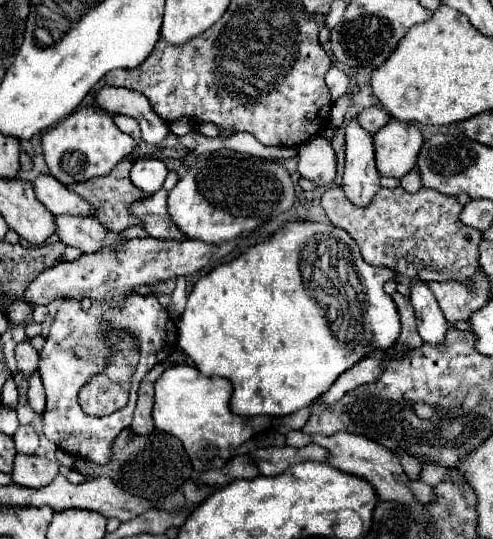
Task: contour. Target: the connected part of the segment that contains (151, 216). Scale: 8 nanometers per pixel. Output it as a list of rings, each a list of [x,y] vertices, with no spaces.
[[[174,171],[168,173],[168,179],[164,181],[164,187],[156,191],[154,195],[146,197],[138,203],[132,213],[142,221],[142,227],[156,239],[174,239],[174,241],[186,241],[188,237],[174,225],[170,213],[168,213],[168,193],[178,183],[178,177]]]

